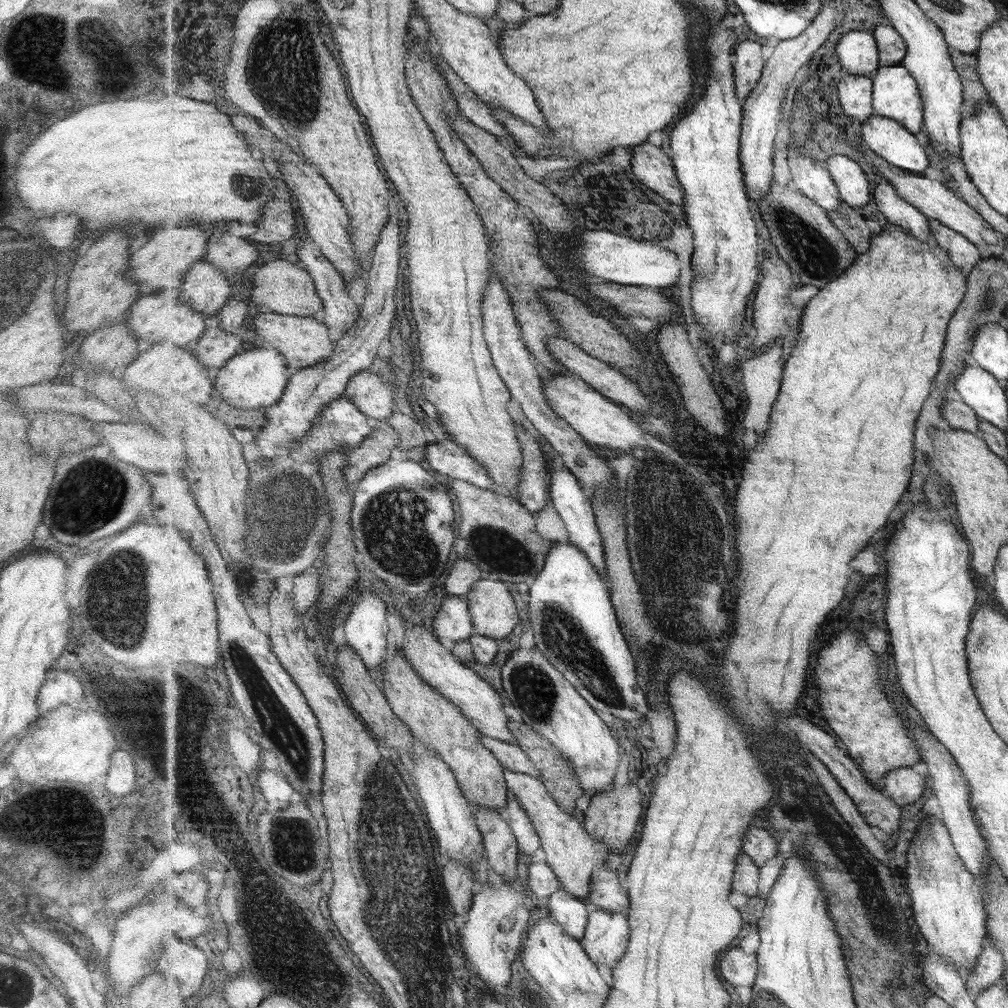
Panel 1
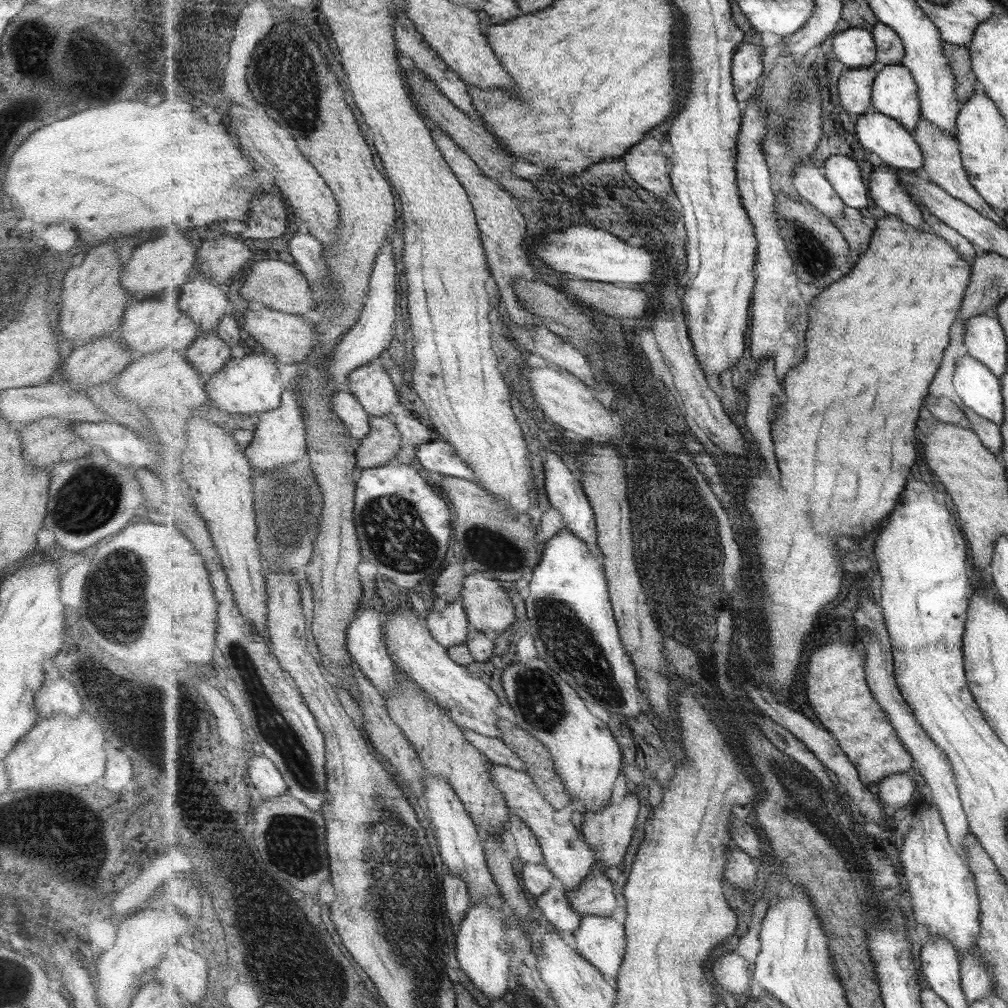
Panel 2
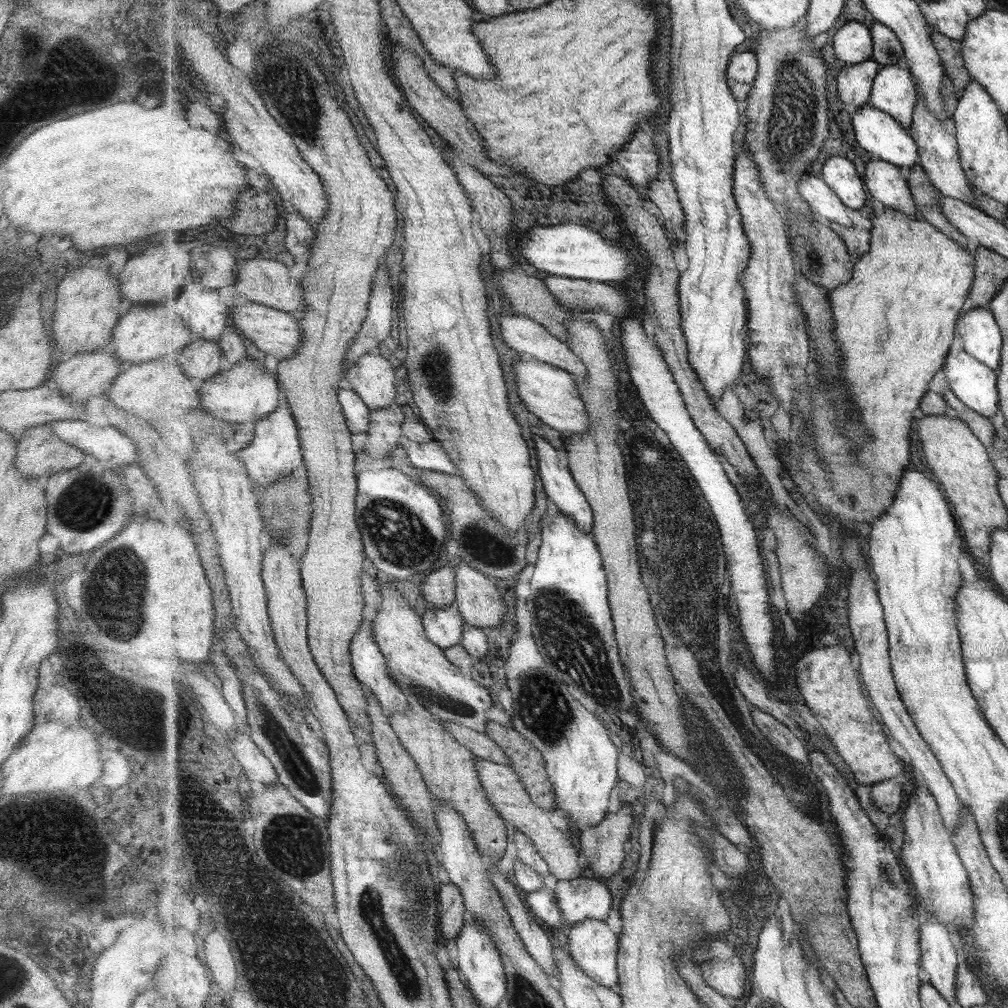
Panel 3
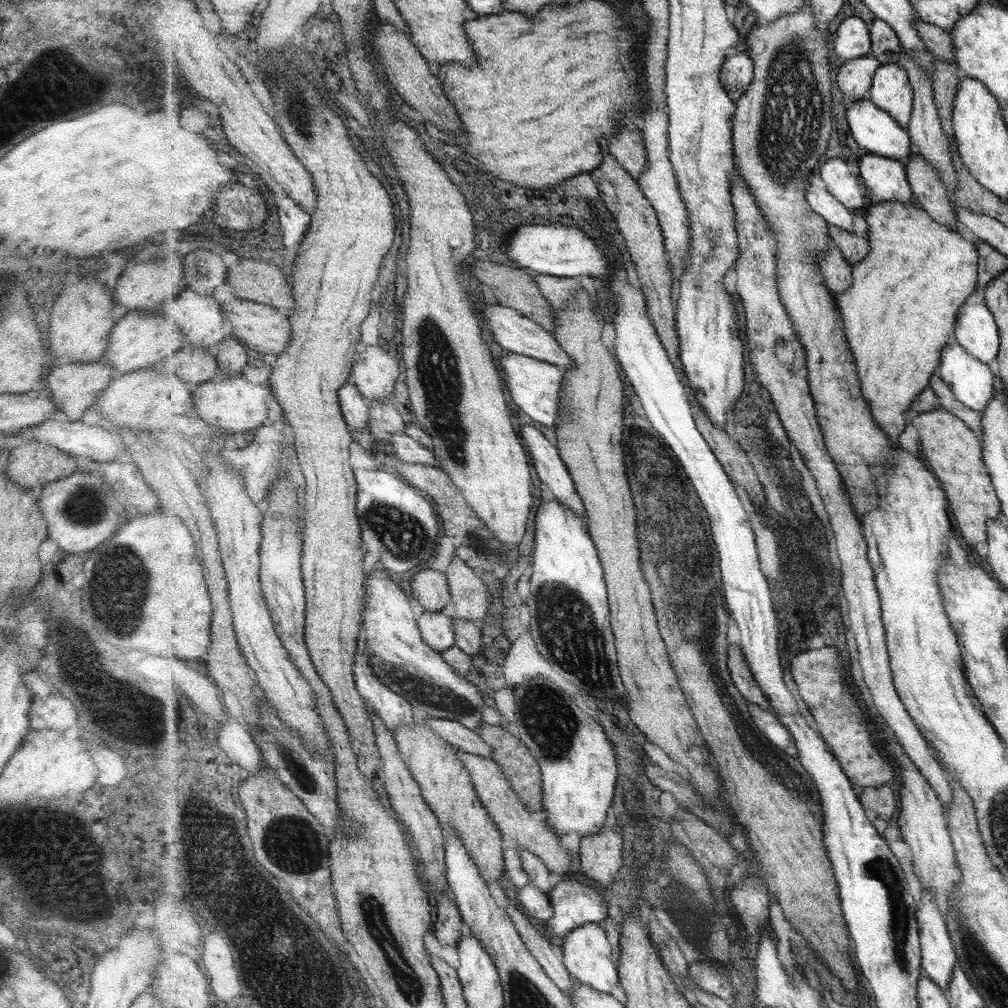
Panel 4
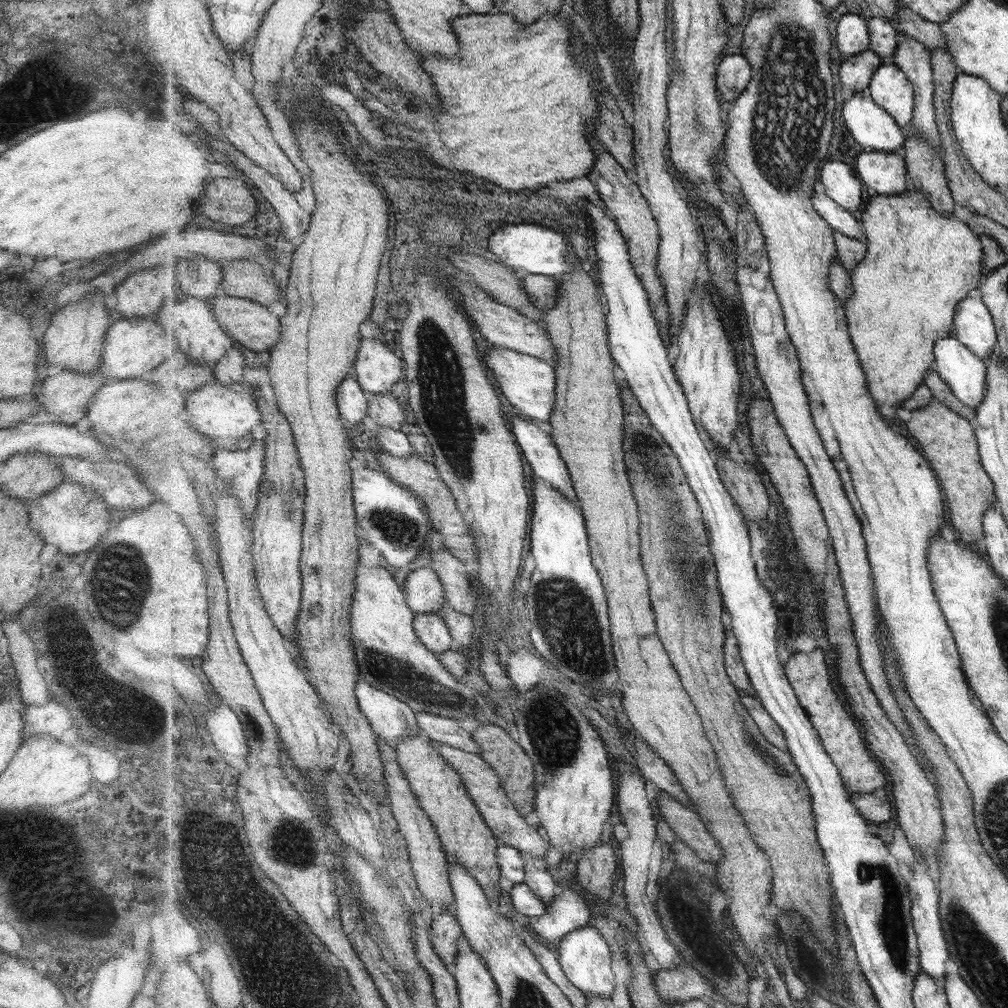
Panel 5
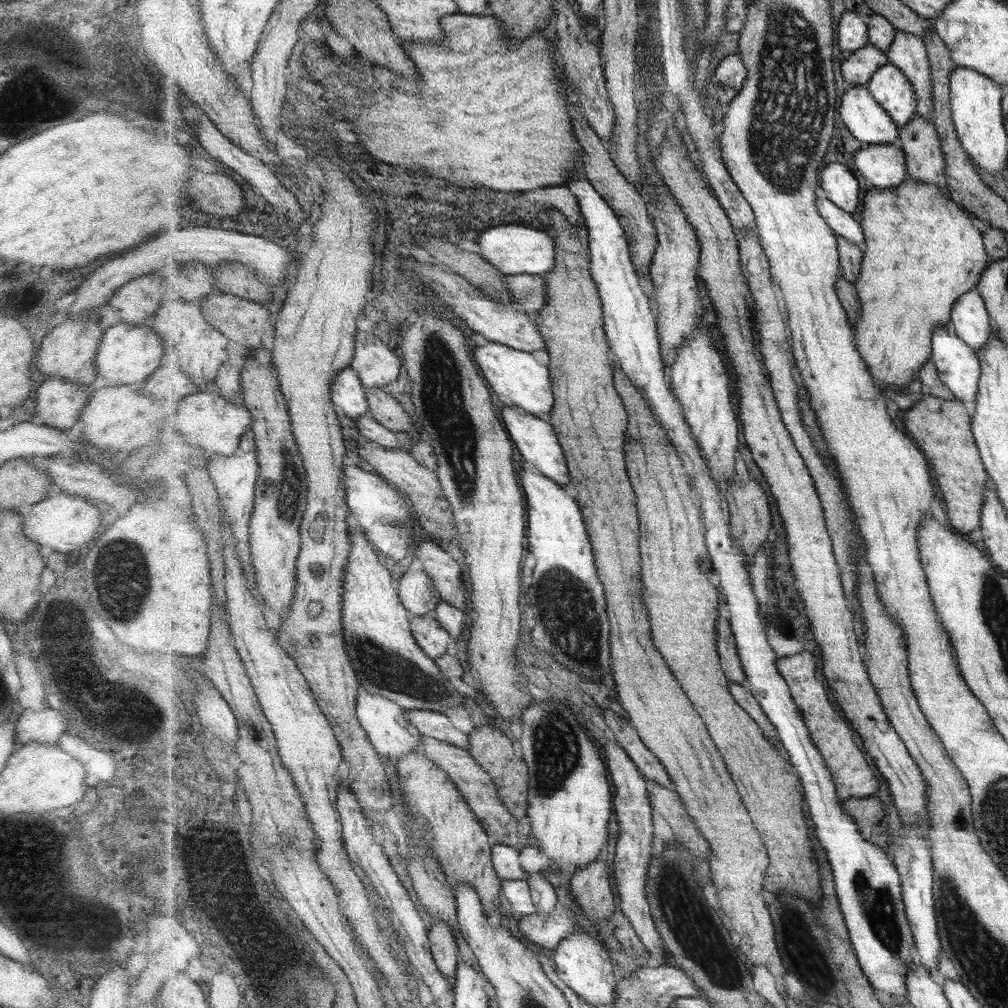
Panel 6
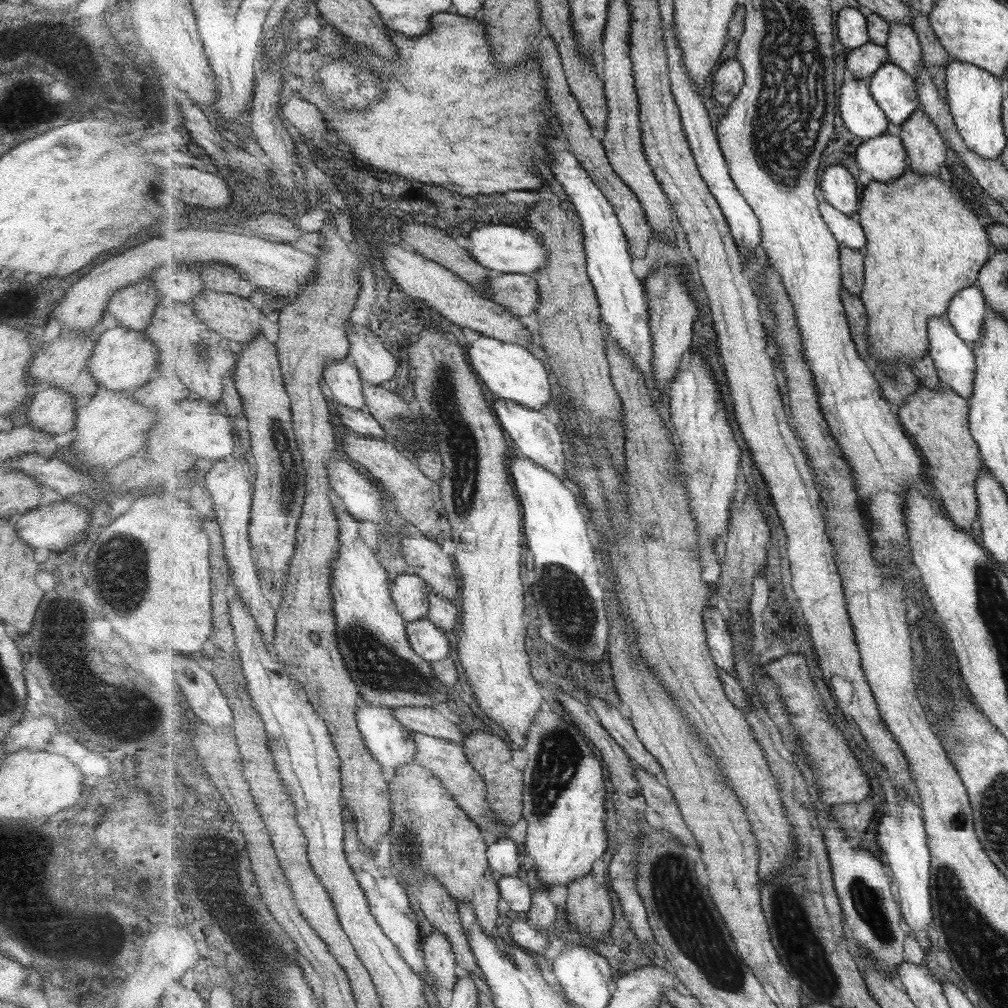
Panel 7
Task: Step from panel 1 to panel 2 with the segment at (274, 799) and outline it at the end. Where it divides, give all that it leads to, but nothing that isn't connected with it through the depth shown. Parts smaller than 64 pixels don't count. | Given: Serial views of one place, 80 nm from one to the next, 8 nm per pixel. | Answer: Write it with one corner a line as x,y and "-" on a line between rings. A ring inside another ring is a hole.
263,754
251,755
248,758
251,782
267,798
278,797
289,792
287,781
279,771
278,766

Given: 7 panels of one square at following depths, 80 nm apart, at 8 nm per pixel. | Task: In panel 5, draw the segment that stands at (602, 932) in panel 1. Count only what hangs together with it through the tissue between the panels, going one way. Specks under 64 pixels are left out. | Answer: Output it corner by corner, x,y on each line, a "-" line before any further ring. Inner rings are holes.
585,926
567,934
558,943
558,952
561,965
569,981
583,993
611,997
615,992
615,972
613,972
614,959
611,947
603,935
594,926

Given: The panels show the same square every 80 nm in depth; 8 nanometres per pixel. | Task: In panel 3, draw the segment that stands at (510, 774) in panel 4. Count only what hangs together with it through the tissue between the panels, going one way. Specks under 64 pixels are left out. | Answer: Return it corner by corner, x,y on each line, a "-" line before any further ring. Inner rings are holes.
489,722
486,733
510,758
510,766
517,771
531,800
537,806
553,811
556,808
556,794
541,751
514,728

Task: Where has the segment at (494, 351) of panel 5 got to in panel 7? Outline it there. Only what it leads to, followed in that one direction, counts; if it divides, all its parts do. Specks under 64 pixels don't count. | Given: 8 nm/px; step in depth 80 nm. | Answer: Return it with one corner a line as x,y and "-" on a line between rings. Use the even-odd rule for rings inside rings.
479,334
480,337
476,341
467,344
467,352
472,367
484,384
495,397
519,402
533,410
542,411
554,397
551,370
546,363
519,343
505,342
491,335

